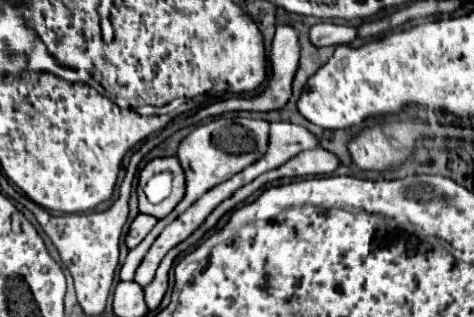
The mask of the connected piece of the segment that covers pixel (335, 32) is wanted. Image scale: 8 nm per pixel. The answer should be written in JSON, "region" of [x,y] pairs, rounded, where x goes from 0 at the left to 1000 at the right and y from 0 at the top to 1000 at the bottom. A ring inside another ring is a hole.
{"region":[[[669,73],[656,85],[656,136],[686,148],[686,142],[728,142],[753,117],[753,85],[741,79],[711,79],[711,73]]]}

